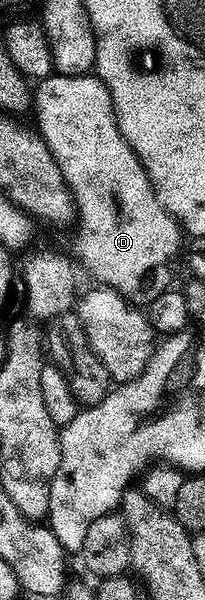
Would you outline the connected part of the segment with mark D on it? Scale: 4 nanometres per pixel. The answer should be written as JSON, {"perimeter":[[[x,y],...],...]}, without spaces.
{"perimeter":[[[52,75],[42,78],[36,85],[39,86],[33,89],[34,124],[37,132],[45,139],[53,159],[57,159],[57,167],[61,167],[61,175],[67,180],[71,196],[75,199],[77,224],[74,226],[74,260],[80,266],[83,264],[99,280],[96,282],[100,286],[119,293],[132,306],[150,305],[153,299],[157,299],[157,295],[164,293],[172,284],[171,269],[167,264],[174,259],[179,249],[179,222],[168,215],[165,207],[161,207],[141,159],[137,159],[133,147],[125,143],[117,127],[113,99],[98,76]]]}

